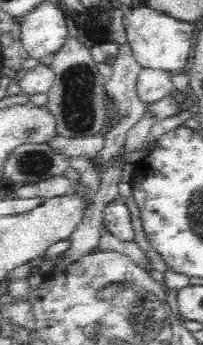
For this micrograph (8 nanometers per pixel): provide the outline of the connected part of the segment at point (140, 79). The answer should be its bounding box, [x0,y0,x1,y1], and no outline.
[136,67,177,103]

